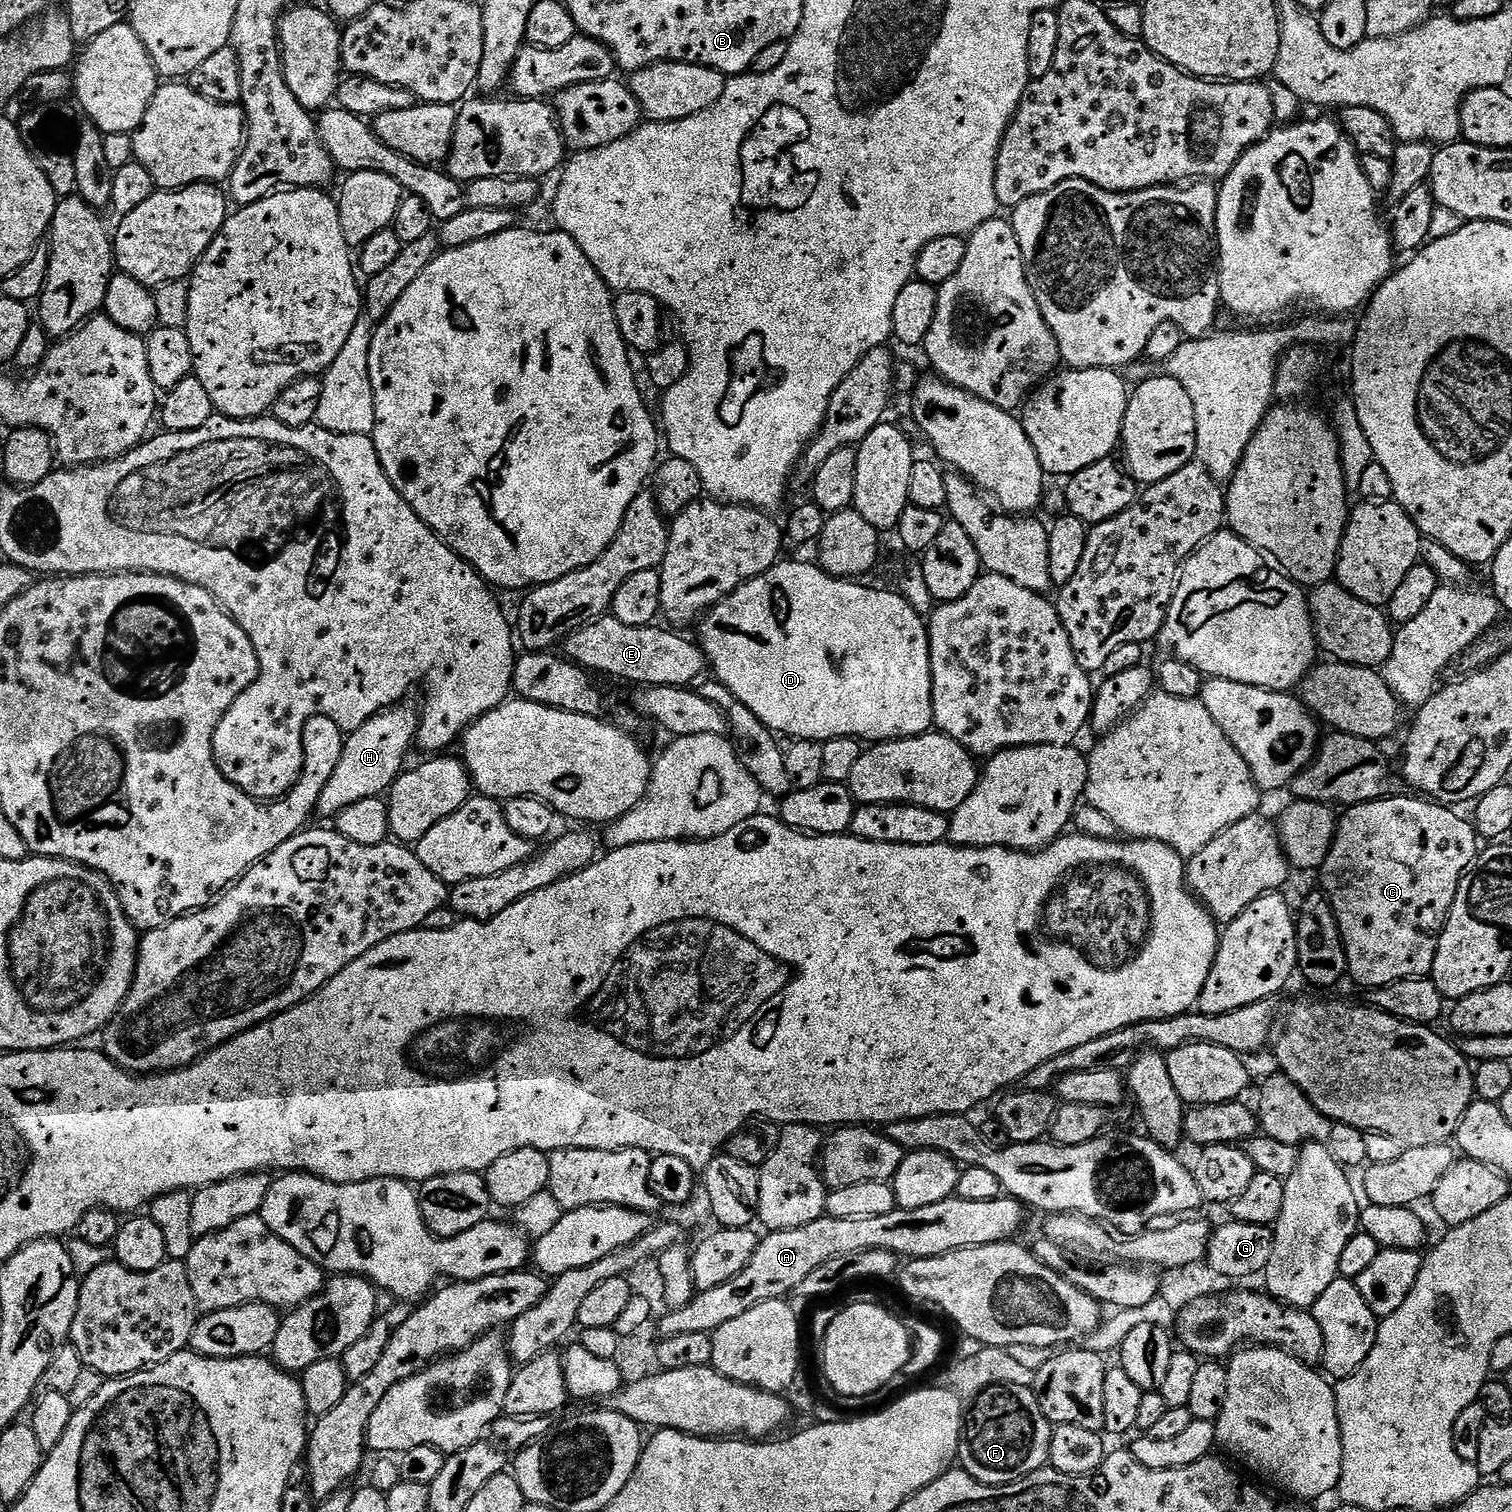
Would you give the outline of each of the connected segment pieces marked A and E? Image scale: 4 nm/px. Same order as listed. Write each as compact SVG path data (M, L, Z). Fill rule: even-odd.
M1001 1194L996 1200L990 1202L966 1202L957 1196L951 1196L948 1200L942 1202L934 1202L934 1206L922 1206L922 1210L906 1210L899 1209L890 1214L882 1214L878 1218L834 1218L830 1215L823 1215L820 1219L810 1222L808 1225L798 1226L796 1229L778 1229L776 1231L769 1231L767 1235L761 1239L758 1250L754 1250L754 1258L750 1258L750 1262L746 1266L746 1270L742 1270L742 1274L738 1274L734 1278L730 1278L730 1282L722 1282L722 1286L714 1286L714 1290L706 1290L705 1292L696 1292L691 1302L682 1308L675 1308L673 1310L665 1311L665 1316L660 1320L660 1336L674 1336L676 1334L698 1334L699 1332L714 1333L722 1326L726 1326L726 1322L730 1322L730 1318L739 1318L741 1314L746 1314L746 1310L754 1310L754 1306L758 1306L764 1300L783 1300L791 1297L791 1292L795 1293L799 1289L802 1278L807 1278L813 1270L818 1270L818 1266L822 1266L822 1262L830 1262L830 1258L838 1258L842 1254L858 1254L866 1250L886 1250L887 1252L896 1253L900 1258L915 1258L921 1260L922 1258L930 1258L931 1256L941 1256L947 1252L953 1252L959 1248L977 1248L978 1246L986 1246L987 1244L1002 1244L1013 1239L1012 1236L1024 1224L1024 1212L1026 1213L1025 1205L1021 1204L1019 1200L1012 1199L1007 1194Z
M605 614L568 637L566 656L571 663L580 665L589 673L601 672L616 680L629 680L632 686L686 688L695 685L706 672L706 661L699 643L692 641L691 644L676 633L679 631L660 627L626 626L618 622L618 618Z

